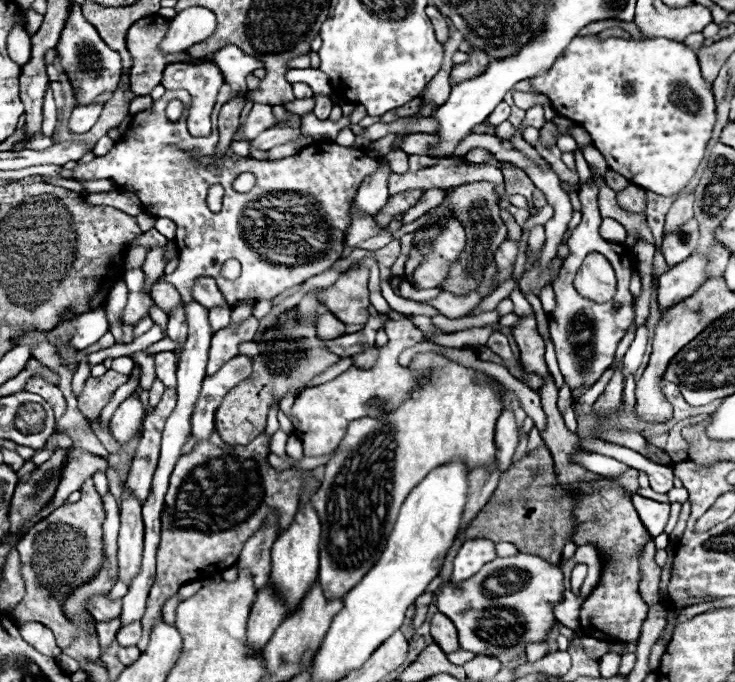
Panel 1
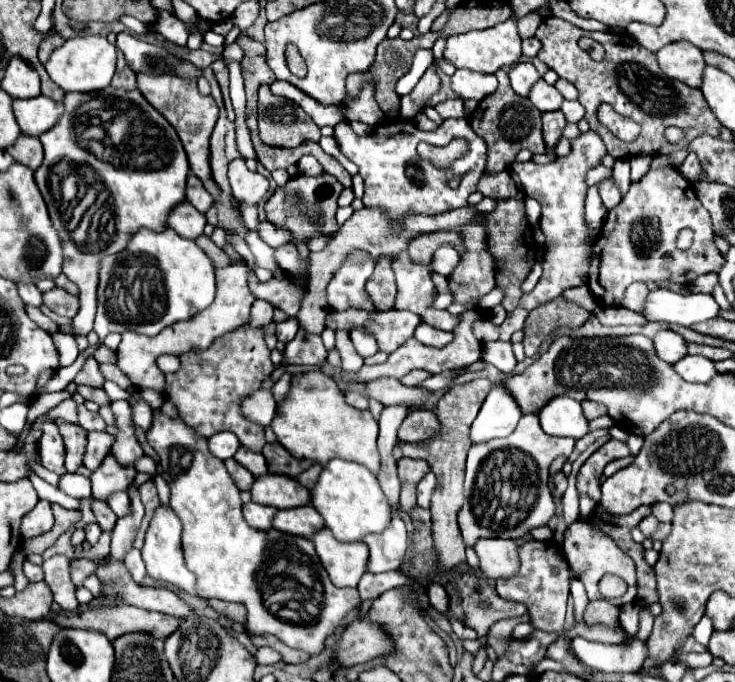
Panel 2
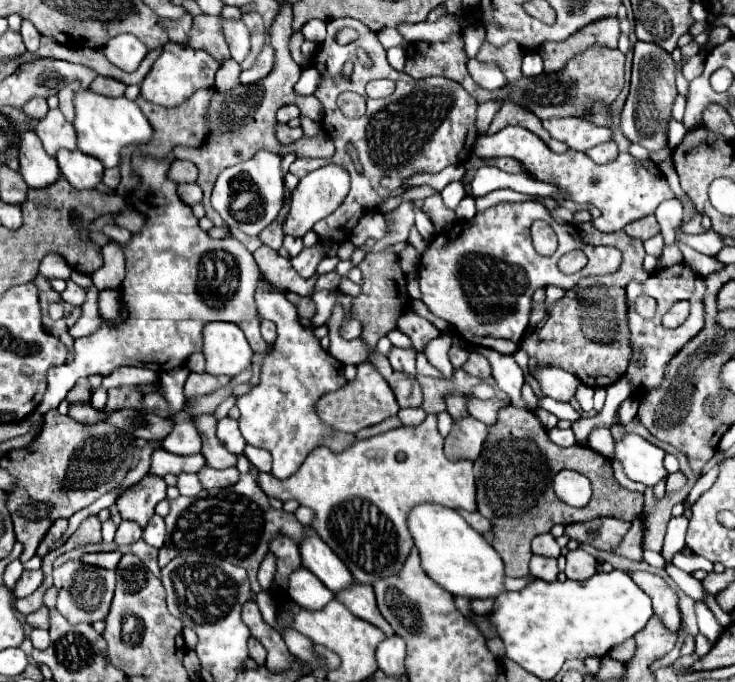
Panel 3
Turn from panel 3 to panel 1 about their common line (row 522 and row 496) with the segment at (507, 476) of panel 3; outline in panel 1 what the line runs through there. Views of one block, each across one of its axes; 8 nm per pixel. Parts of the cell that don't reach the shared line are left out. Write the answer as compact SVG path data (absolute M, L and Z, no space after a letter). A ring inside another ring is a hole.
M546 446L528 452L522 460L514 462L500 478L496 492L480 514L466 528L466 538L488 538L494 542L510 542L524 554L534 554L550 564L562 560L562 548L574 534L574 496L560 500L554 490L556 474L554 462Z

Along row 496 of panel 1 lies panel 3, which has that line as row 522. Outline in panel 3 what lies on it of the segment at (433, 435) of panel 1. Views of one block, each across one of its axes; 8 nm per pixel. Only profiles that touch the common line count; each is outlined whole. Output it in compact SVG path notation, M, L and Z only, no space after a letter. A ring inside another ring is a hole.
M428 414L420 426L400 426L388 430L384 434L356 440L352 446L344 448L342 452L332 452L326 446L320 446L308 454L304 466L284 482L272 478L272 474L260 472L258 474L260 488L282 502L296 498L302 506L314 510L312 528L320 534L320 538L336 552L336 556L348 566L354 580L364 584L374 584L378 578L388 578L400 570L408 550L414 546L412 536L406 528L408 510L422 502L442 504L446 508L462 508L468 512L476 510L476 482L472 474L470 460L450 462L444 454L444 438L436 428L436 416Z

